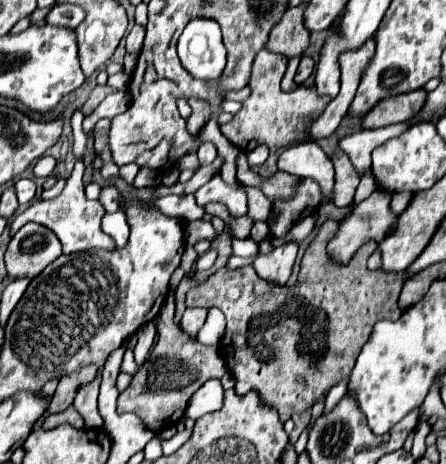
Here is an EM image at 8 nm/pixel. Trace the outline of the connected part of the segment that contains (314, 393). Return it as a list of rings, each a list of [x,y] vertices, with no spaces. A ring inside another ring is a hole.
[[[326,221],[320,225],[314,241],[306,249],[301,261],[297,283],[290,287],[272,287],[266,281],[262,281],[254,267],[242,267],[242,269],[220,269],[208,281],[200,283],[198,287],[188,291],[188,305],[190,307],[218,307],[226,315],[226,335],[220,343],[220,355],[226,359],[228,369],[234,373],[238,381],[238,395],[246,395],[250,389],[258,391],[260,403],[274,407],[284,423],[294,413],[308,411],[314,401],[324,395],[328,389],[332,389],[340,379],[348,377],[356,355],[364,347],[364,343],[370,339],[372,327],[384,319],[398,319],[400,307],[398,307],[398,295],[402,291],[402,285],[408,279],[408,271],[368,271],[366,259],[370,257],[374,243],[366,243],[358,255],[350,261],[350,265],[334,265],[326,257],[326,243],[336,233],[338,223]],[[228,291],[238,291],[240,297],[236,301],[230,301],[226,297]]]

